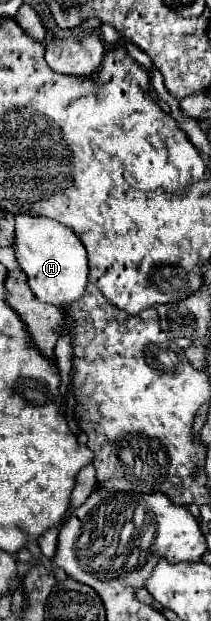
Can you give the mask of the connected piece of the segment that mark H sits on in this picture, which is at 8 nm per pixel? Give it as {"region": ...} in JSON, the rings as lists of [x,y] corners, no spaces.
{"region":[[[16,214],[16,258],[28,276],[28,284],[38,300],[54,306],[74,302],[84,296],[88,284],[88,258],[82,242],[70,228],[50,220],[26,214]]]}

